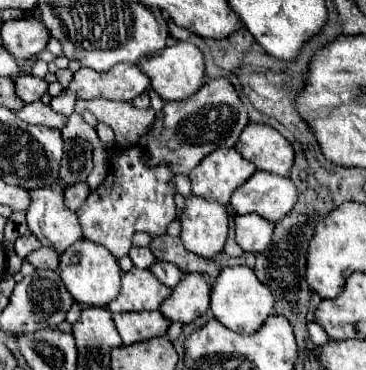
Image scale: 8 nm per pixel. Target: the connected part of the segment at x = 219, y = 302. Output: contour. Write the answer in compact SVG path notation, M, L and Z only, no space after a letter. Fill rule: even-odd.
M230 266L230 268L224 268L220 272L220 276L216 278L216 282L212 286L210 308L212 308L214 316L226 328L230 328L234 332L252 334L252 332L258 332L260 326L264 324L264 320L274 314L274 296L266 288L266 284L262 284L256 278L252 268L248 268L248 266Z

